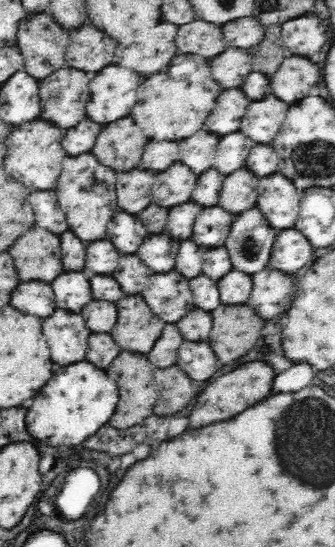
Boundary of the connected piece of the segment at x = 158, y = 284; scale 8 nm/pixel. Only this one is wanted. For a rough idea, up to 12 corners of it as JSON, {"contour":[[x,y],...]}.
{"contour":[[176,270],[154,274],[142,298],[166,322],[194,306],[188,282]]}

